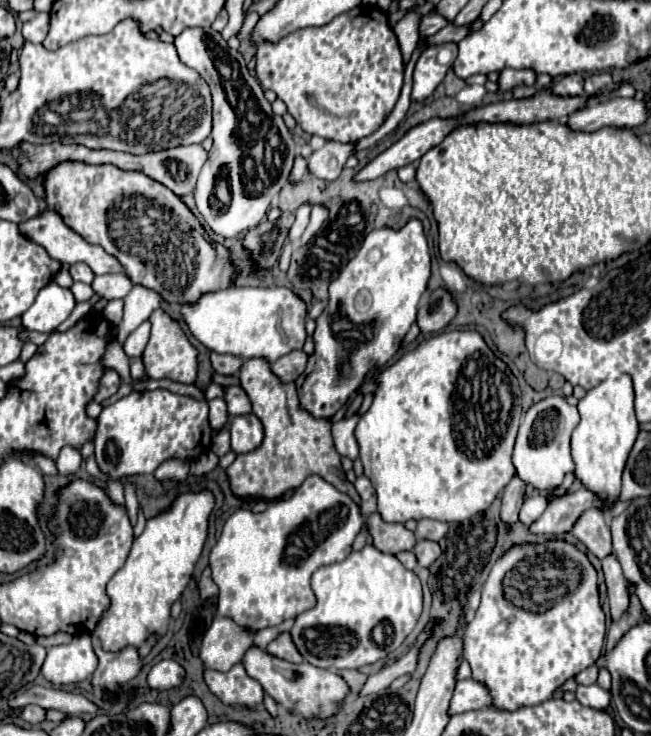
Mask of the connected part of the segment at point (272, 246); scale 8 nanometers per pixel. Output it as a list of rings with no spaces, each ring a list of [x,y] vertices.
[[[284,213],[282,221],[264,221],[244,235],[242,247],[248,251],[252,269],[260,279],[264,279],[264,273],[272,271],[272,267],[278,263],[292,219],[292,213]]]

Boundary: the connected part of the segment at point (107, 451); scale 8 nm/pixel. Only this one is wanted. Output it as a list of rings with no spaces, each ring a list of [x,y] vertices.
[[[156,389],[156,391],[144,391],[144,393],[132,391],[126,397],[102,409],[98,417],[96,437],[94,437],[94,445],[96,445],[94,455],[102,471],[106,471],[114,479],[122,479],[130,475],[154,473],[158,465],[170,459],[186,459],[186,461],[196,459],[200,453],[208,451],[210,439],[212,439],[212,429],[208,425],[208,403],[204,399],[178,395],[168,389]]]

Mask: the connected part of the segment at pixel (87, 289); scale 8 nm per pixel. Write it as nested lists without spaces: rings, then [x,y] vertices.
[[[74,283],[72,287],[70,287],[70,291],[74,293],[74,297],[76,297],[76,301],[88,301],[90,297],[92,297],[92,287],[90,285],[86,285],[86,283]]]

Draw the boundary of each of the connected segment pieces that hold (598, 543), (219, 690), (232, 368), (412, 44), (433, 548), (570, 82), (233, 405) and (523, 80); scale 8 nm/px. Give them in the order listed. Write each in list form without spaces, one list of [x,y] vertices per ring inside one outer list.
[[[588,509],[578,517],[572,529],[574,537],[580,539],[590,553],[594,553],[598,559],[606,557],[612,553],[612,543],[610,543],[610,529],[606,525],[604,513],[598,509]]]
[[[242,663],[234,665],[226,673],[204,669],[204,681],[208,689],[228,705],[256,707],[262,703],[262,697],[264,697],[262,685],[258,685],[258,681],[248,677]]]
[[[210,353],[210,363],[212,363],[212,369],[220,375],[236,375],[240,365],[242,365],[242,359],[236,357],[236,355]]]
[[[408,11],[408,13],[394,25],[394,33],[396,33],[396,37],[398,37],[404,63],[410,61],[410,55],[412,55],[412,51],[416,49],[416,43],[418,43],[418,39],[420,39],[420,19],[422,19],[420,13]]]
[[[418,541],[412,551],[414,551],[420,567],[430,567],[440,555],[440,547],[434,541]]]
[[[580,73],[566,75],[566,77],[562,77],[560,81],[554,83],[552,93],[562,95],[562,97],[566,97],[566,95],[582,95],[584,93],[584,77]]]
[[[228,385],[224,387],[224,401],[228,405],[228,413],[234,415],[246,415],[252,411],[252,403],[244,389],[240,385]]]
[[[502,69],[498,83],[500,91],[510,91],[516,85],[534,85],[536,73],[534,69]]]

